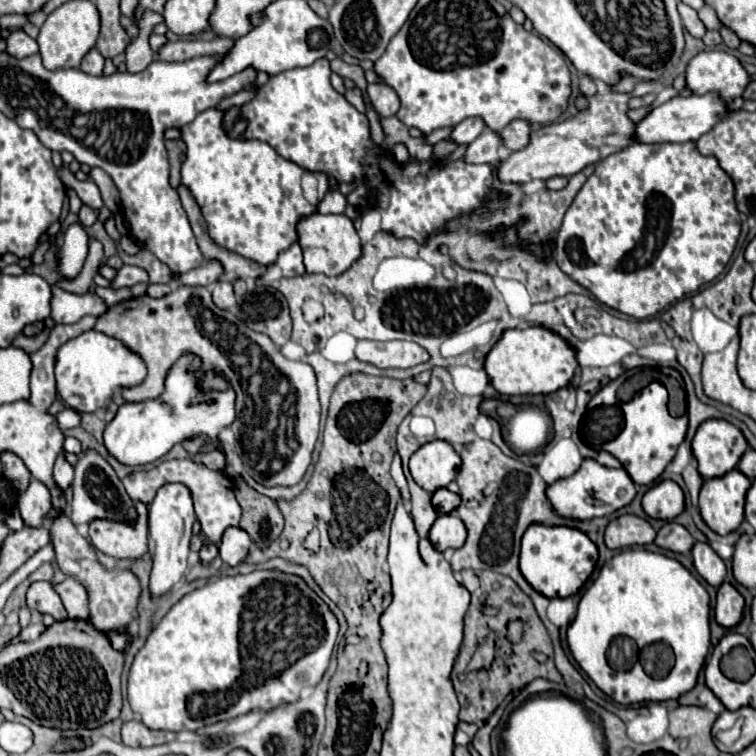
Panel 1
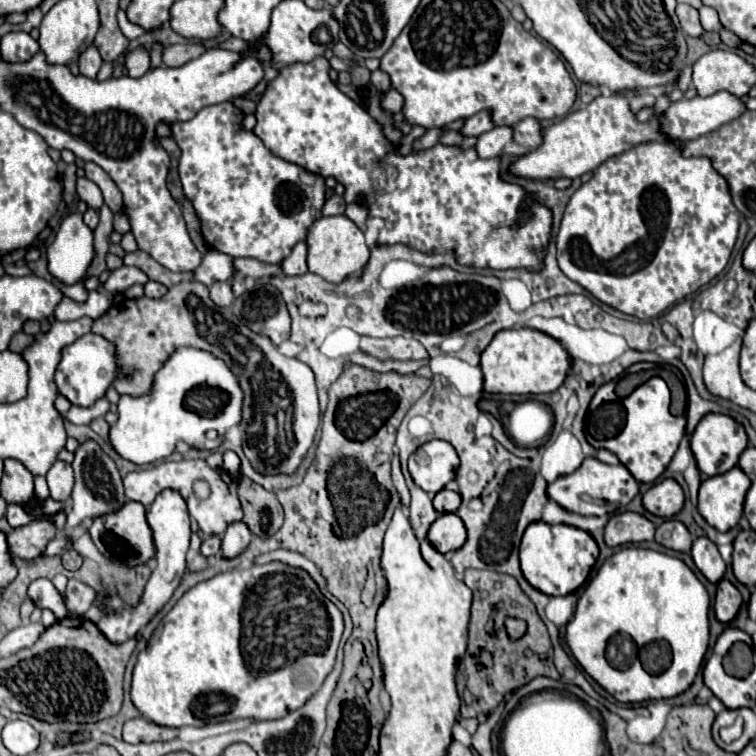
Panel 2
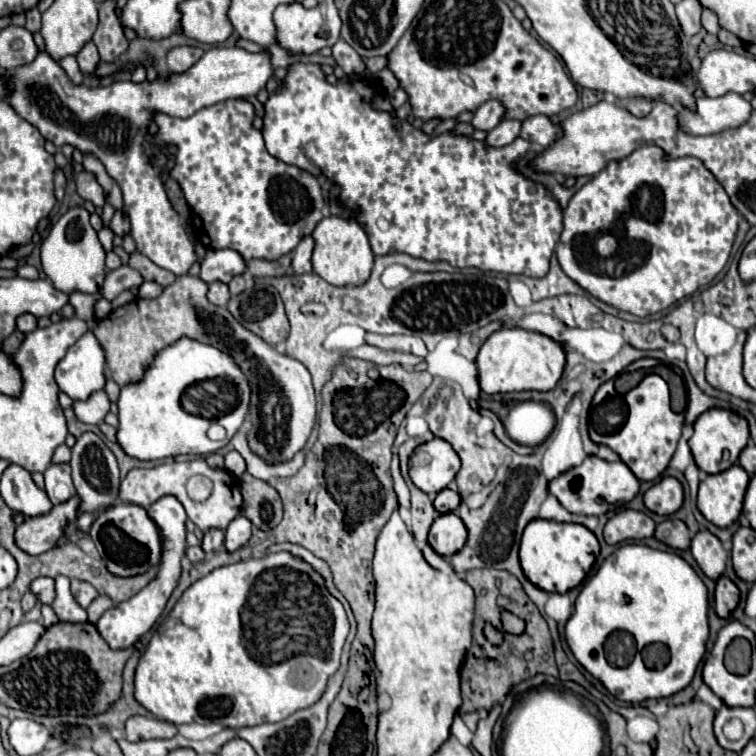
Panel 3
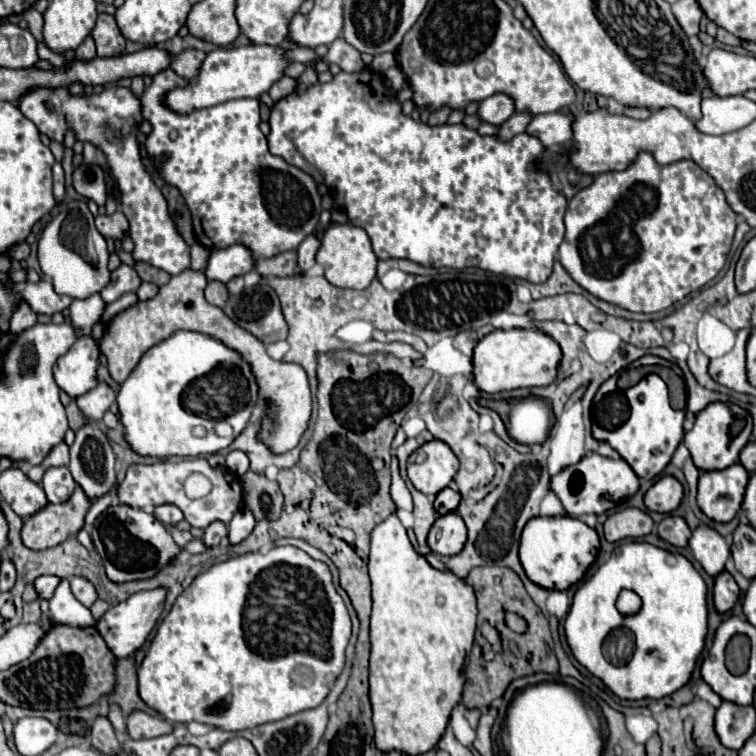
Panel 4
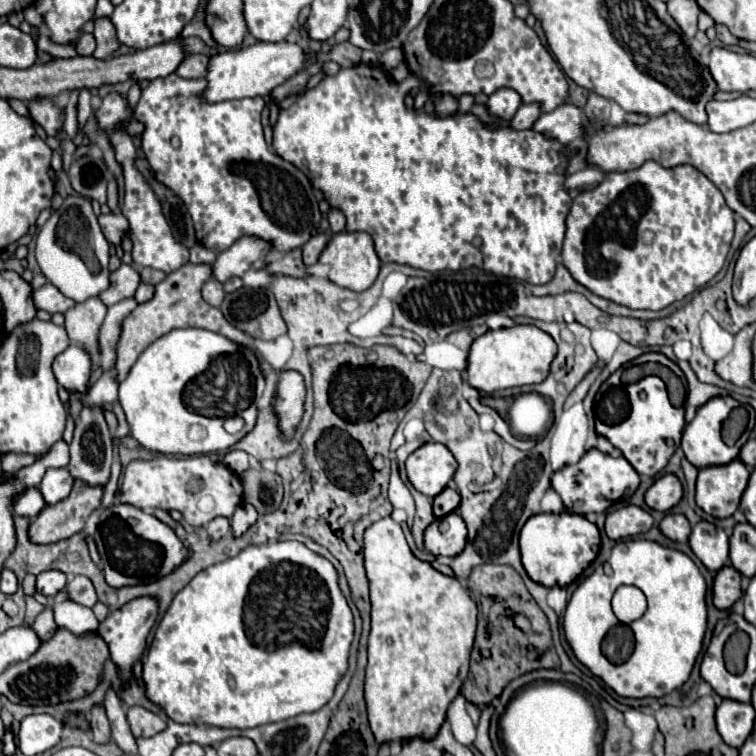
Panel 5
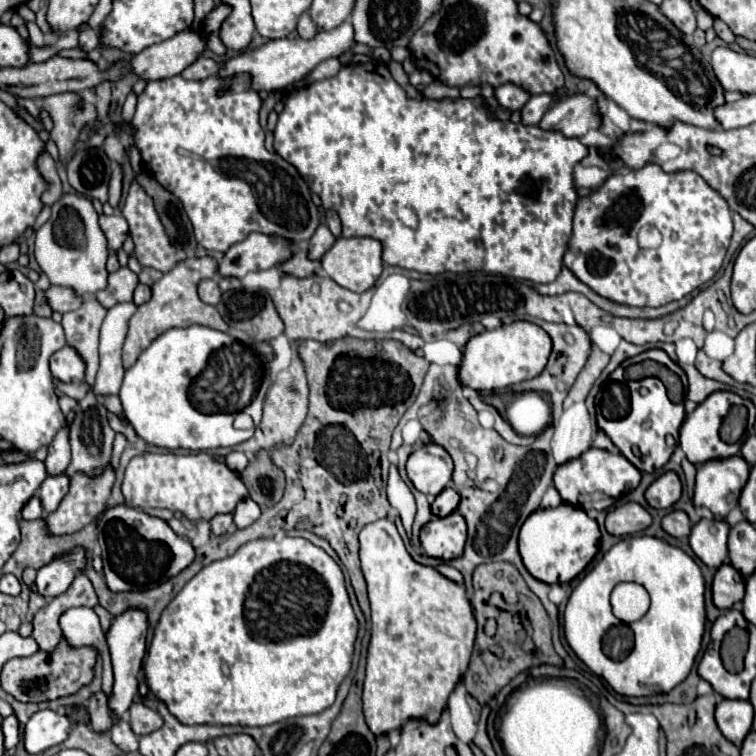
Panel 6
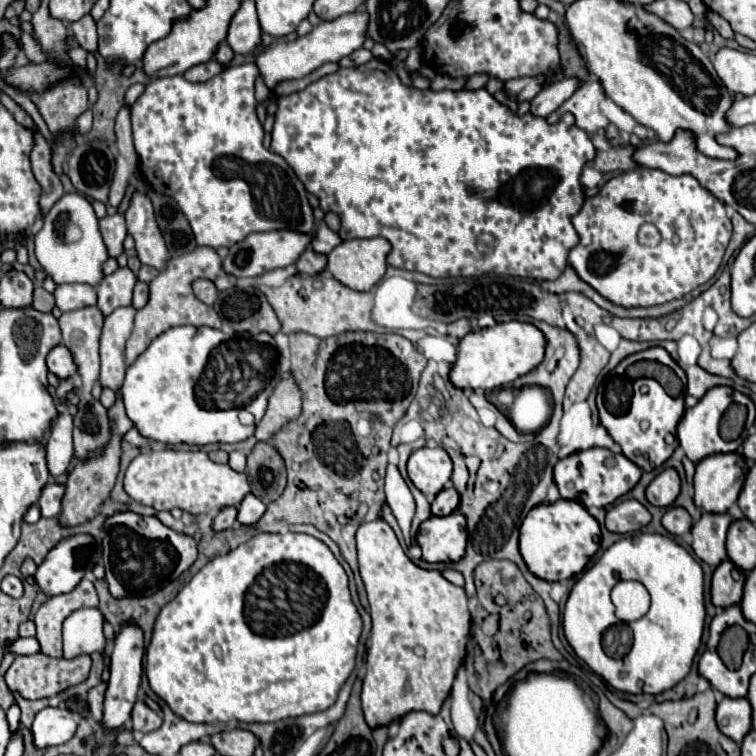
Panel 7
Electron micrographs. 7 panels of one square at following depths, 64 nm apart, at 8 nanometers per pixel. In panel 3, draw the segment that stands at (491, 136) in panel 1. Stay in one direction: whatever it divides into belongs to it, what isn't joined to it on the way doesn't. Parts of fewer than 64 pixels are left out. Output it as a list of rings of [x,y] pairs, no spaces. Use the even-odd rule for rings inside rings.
[[[502,120],[492,132],[486,134],[484,144],[488,148],[502,148],[512,144],[520,134],[520,122],[518,120]]]

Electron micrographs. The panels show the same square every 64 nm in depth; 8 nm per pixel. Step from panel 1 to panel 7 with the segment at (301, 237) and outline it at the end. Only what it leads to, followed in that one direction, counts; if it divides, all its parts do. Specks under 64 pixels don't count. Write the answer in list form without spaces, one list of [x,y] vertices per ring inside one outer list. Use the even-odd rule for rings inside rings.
[[[384,238],[344,240],[328,254],[326,270],[352,290],[372,290],[386,272],[388,252],[390,244]]]

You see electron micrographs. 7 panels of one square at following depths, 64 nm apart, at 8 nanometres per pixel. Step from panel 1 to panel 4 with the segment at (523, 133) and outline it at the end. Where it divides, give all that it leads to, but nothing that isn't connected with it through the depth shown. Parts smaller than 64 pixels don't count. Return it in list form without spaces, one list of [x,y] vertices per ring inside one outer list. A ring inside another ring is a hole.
[[[554,112],[554,114],[538,114],[530,120],[526,134],[536,136],[544,146],[552,144],[566,144],[572,138],[572,124],[574,116]]]

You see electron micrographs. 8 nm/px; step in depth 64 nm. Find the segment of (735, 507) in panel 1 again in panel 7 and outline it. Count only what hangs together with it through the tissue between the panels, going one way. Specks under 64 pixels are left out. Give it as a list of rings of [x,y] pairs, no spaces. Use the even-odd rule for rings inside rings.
[[[740,454],[706,456],[696,464],[694,504],[712,514],[728,512],[738,500],[746,474],[748,464]]]

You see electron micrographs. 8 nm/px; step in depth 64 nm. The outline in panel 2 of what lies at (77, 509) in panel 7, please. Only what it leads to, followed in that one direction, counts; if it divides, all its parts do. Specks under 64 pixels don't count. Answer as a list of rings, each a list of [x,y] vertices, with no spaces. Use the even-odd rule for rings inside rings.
[[[34,518],[30,524],[12,530],[8,536],[8,552],[12,560],[16,562],[38,558],[44,552],[50,538],[54,538],[54,532],[54,524],[40,518]]]

